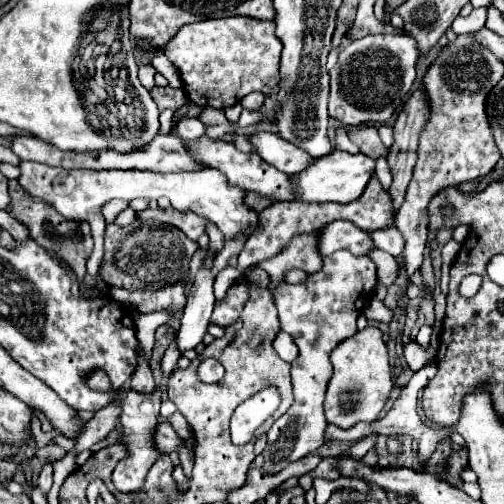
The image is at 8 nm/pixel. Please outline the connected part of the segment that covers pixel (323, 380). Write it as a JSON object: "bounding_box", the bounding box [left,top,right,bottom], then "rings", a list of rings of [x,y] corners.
{"bounding_box":[263,250,377,474],"rings":[[[337,250],[335,254],[323,258],[323,266],[319,272],[309,274],[305,282],[301,284],[287,284],[287,282],[279,282],[275,286],[275,306],[279,310],[279,320],[281,320],[281,330],[291,334],[297,348],[299,348],[299,356],[297,360],[291,364],[291,378],[293,378],[293,396],[295,402],[293,406],[271,426],[271,430],[267,432],[267,446],[263,450],[263,474],[279,474],[287,464],[315,452],[321,444],[323,444],[323,432],[327,428],[327,420],[323,414],[323,398],[325,398],[325,390],[327,390],[327,382],[331,380],[331,362],[329,362],[329,354],[331,350],[343,342],[345,338],[351,338],[357,328],[353,328],[353,312],[349,312],[349,306],[363,294],[373,294],[377,284],[377,266],[369,256],[353,256],[349,250]]]}

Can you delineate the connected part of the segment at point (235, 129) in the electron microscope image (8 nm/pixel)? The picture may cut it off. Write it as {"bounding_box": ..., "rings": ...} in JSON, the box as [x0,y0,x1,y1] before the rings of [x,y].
{"bounding_box":[199,108,276,140],"rings":[[[204,108],[199,119],[206,125],[205,135],[213,140],[219,140],[225,134],[237,133],[244,137],[249,137],[257,132],[273,132],[276,133],[276,127],[271,124],[260,121],[251,126],[241,127],[238,122],[230,123],[223,110],[214,108]]]}

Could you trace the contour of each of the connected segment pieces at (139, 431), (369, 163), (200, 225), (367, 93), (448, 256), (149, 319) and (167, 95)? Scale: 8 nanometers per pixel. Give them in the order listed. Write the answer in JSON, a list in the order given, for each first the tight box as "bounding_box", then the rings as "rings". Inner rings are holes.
[{"bounding_box":[113,390,161,490],"rings":[[[127,390],[127,392],[119,392],[117,400],[121,400],[121,416],[119,416],[119,424],[123,426],[123,440],[125,446],[129,450],[129,456],[123,458],[115,470],[113,470],[113,484],[117,490],[139,490],[145,482],[145,476],[149,472],[149,468],[153,466],[155,458],[159,458],[161,454],[153,448],[153,432],[157,426],[157,414],[159,414],[159,404],[161,404],[161,392],[157,390],[155,394],[139,394],[135,390]]]},{"bounding_box":[293,150,375,204],"rings":[[[335,150],[333,154],[325,156],[325,158],[317,158],[317,162],[313,162],[313,166],[309,166],[309,170],[305,170],[305,174],[295,174],[293,180],[297,182],[297,200],[303,202],[339,202],[339,204],[347,204],[357,200],[367,184],[371,182],[375,174],[375,158],[369,158],[365,154],[347,154],[343,150]]]},{"bounding_box":[137,206,205,240],"rings":[[[173,206],[169,208],[147,208],[143,212],[139,212],[137,220],[157,220],[157,222],[165,222],[165,224],[173,224],[175,228],[179,228],[183,234],[187,234],[187,238],[197,240],[201,234],[205,234],[205,218],[193,214],[193,212],[181,212],[175,210]]]},{"bounding_box":[329,34,417,128],"rings":[[[369,34],[351,42],[331,68],[329,116],[343,128],[387,122],[415,82],[415,58],[417,48],[405,34]]]},{"bounding_box":[440,242,461,295],"rings":[[[447,242],[447,244],[445,244],[445,246],[443,246],[441,250],[443,263],[441,269],[442,274],[440,288],[442,293],[444,293],[445,295],[448,294],[449,271],[451,264],[453,264],[453,260],[455,260],[455,256],[457,256],[459,248],[461,248],[461,244],[459,244],[459,242]]]},{"bounding_box":[135,310,171,362],"rings":[[[159,310],[159,312],[151,312],[151,314],[141,314],[135,322],[137,326],[137,340],[145,355],[145,360],[149,362],[151,360],[151,350],[153,350],[153,344],[155,344],[155,330],[163,324],[167,324],[171,318],[169,312],[165,310]]]},{"bounding_box":[151,86,189,112],"rings":[[[165,86],[165,88],[153,88],[151,90],[151,98],[157,102],[157,108],[163,112],[163,110],[179,110],[183,104],[187,104],[189,102],[189,98],[187,98],[187,94],[179,88],[179,90],[173,90],[173,88],[169,88],[169,86]]]}]

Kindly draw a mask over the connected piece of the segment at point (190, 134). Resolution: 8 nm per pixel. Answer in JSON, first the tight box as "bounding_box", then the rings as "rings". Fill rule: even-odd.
{"bounding_box":[175,118,203,140],"rings":[[[185,118],[185,120],[181,120],[179,124],[177,124],[177,128],[175,128],[177,132],[177,136],[181,136],[181,138],[185,138],[185,140],[193,140],[193,138],[199,138],[201,134],[203,134],[203,124],[199,122],[199,120],[195,120],[195,118]]]}

